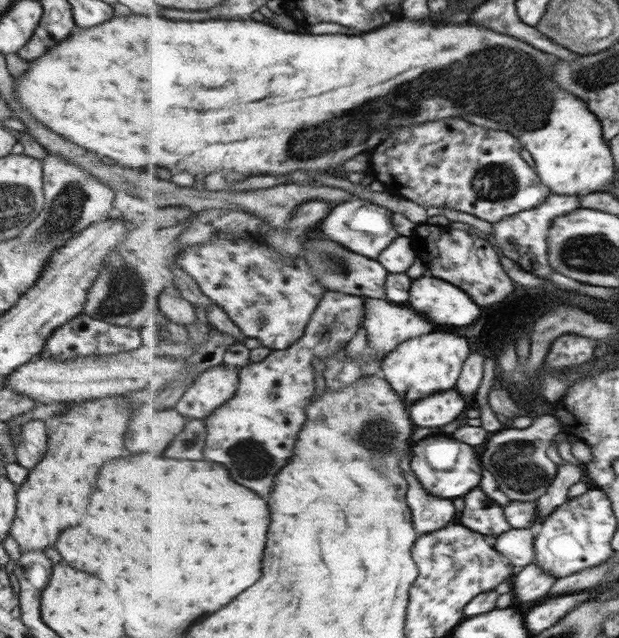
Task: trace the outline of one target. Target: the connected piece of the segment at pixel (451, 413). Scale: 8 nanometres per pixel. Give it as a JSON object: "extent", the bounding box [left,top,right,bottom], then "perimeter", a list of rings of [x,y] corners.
{"extent":[411,390,467,428],"perimeter":[[[457,390],[440,392],[417,400],[411,406],[411,418],[423,428],[441,428],[457,420],[467,410],[465,398]]]}

